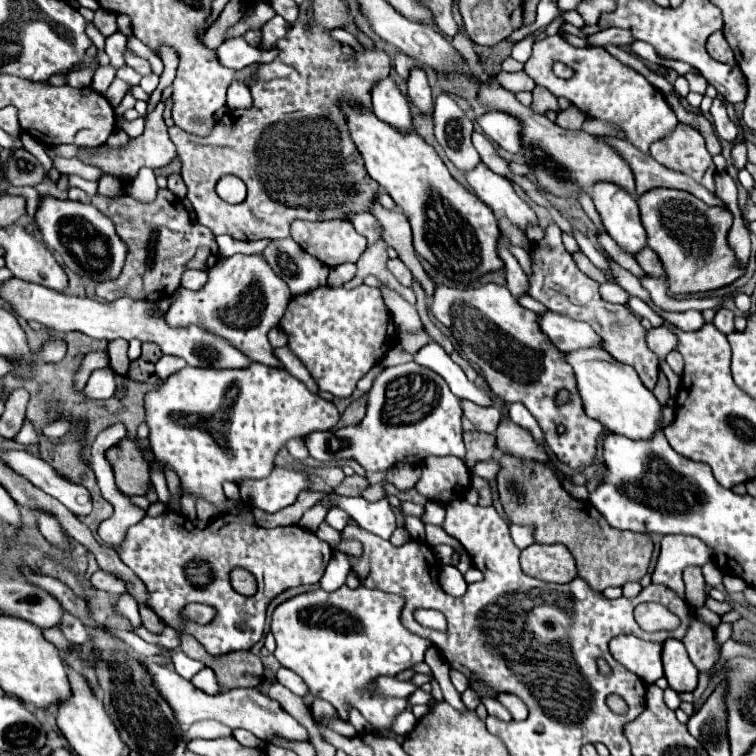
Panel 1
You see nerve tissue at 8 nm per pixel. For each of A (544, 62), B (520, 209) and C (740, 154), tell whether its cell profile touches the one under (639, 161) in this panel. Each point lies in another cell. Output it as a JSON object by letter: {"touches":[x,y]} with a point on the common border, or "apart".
{"A":{"touches":[635,147]},"B":"apart","C":"apart"}

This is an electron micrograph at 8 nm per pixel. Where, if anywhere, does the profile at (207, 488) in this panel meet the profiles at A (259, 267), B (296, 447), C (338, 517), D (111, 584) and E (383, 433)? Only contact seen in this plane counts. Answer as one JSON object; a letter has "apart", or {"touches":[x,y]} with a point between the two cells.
{"A":{"touches":[267,365]},"B":{"touches":[295,438]},"C":"apart","D":"apart","E":{"touches":[317,431]}}

